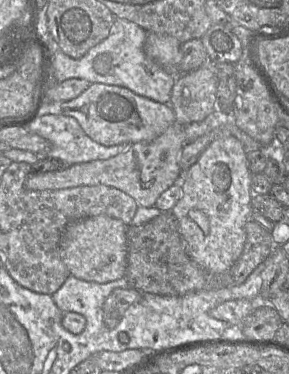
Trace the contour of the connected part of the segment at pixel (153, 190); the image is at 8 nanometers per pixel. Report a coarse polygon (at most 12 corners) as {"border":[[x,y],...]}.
{"border":[[185,127],[109,159],[29,174],[28,190],[106,185],[138,206],[180,183]]}

